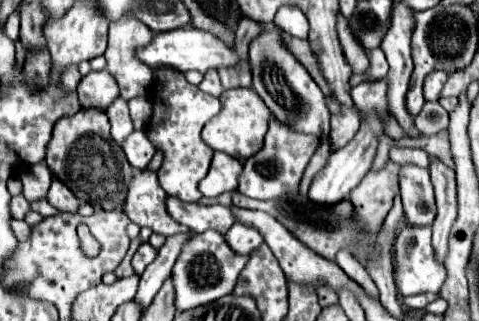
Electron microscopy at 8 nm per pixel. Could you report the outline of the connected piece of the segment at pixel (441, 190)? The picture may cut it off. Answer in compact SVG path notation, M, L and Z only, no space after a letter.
M433 160L429 172L431 172L431 182L435 186L435 198L437 198L437 218L433 222L433 248L437 260L445 262L449 228L457 218L455 172L449 166L445 166L441 160Z

